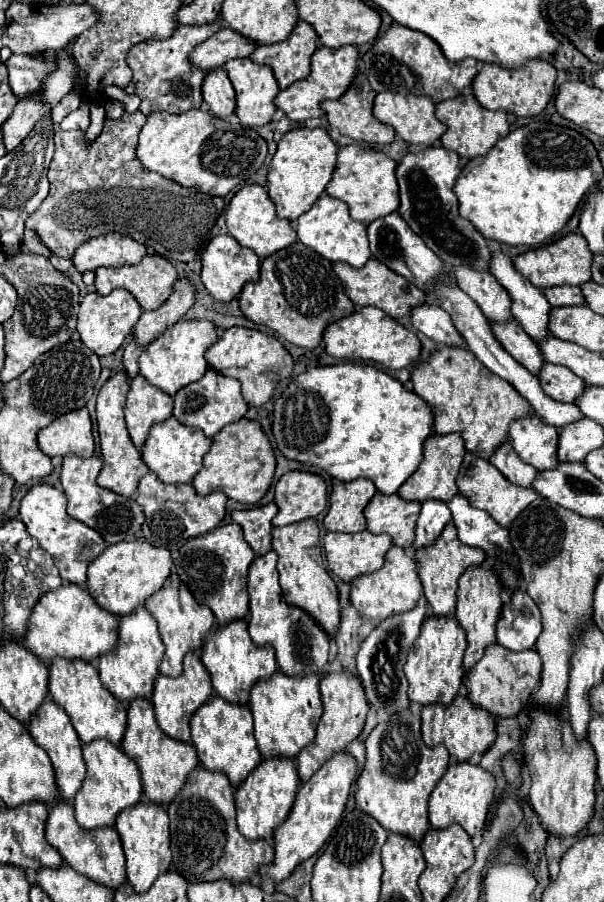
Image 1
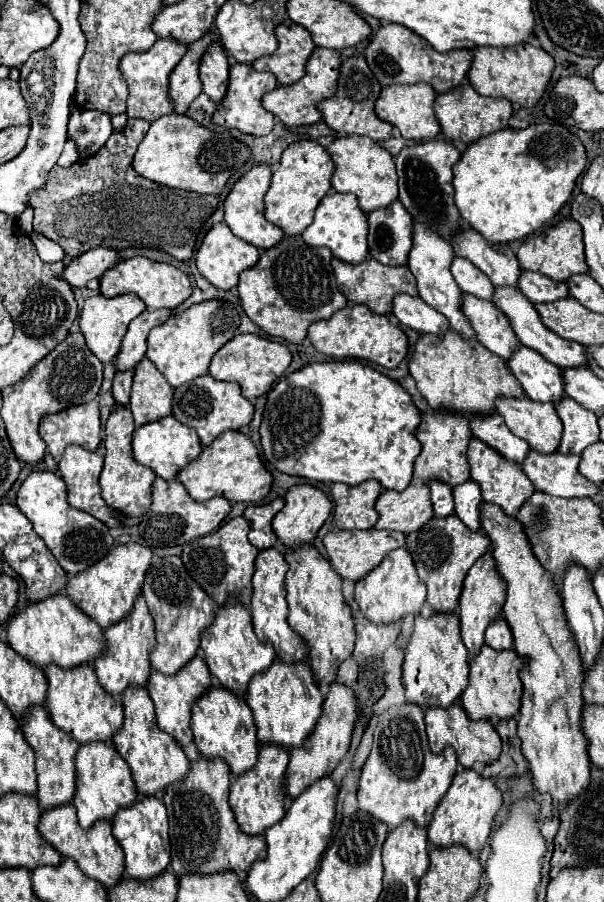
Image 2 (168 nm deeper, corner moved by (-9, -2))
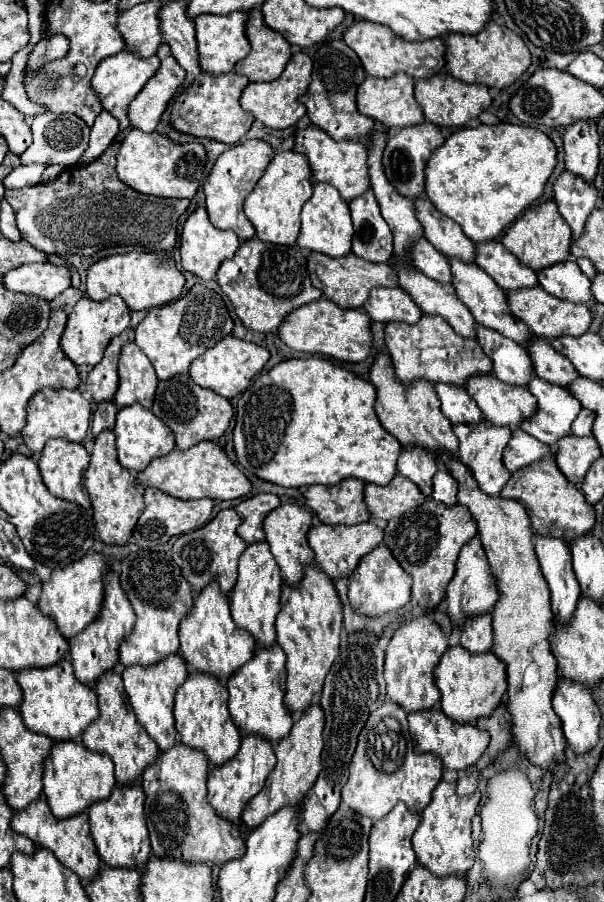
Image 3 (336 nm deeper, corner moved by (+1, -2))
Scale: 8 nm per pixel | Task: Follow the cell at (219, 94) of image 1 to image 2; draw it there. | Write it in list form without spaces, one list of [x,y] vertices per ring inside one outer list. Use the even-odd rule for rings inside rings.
[[[211,45],[207,49],[201,61],[199,75],[203,81],[203,93],[207,93],[211,101],[219,105],[219,101],[227,93],[227,77],[229,77],[229,59],[219,45]]]

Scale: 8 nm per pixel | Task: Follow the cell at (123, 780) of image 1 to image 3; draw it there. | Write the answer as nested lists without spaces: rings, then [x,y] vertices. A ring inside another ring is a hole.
[[[59,741],[49,751],[45,759],[45,773],[43,773],[43,795],[51,813],[57,819],[71,817],[73,813],[87,811],[91,803],[99,799],[107,799],[115,785],[113,761],[105,753],[93,753],[83,747],[79,741]]]

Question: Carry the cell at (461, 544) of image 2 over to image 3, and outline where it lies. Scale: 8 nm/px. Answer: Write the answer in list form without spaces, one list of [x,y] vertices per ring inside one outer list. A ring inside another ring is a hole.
[[[427,499],[417,509],[405,513],[403,519],[389,519],[383,533],[385,545],[413,579],[413,599],[419,603],[421,609],[429,611],[435,609],[445,597],[447,583],[455,575],[455,561],[459,549],[469,539],[473,539],[473,535],[477,535],[477,525],[465,505],[457,503],[453,507],[447,507],[435,499]]]

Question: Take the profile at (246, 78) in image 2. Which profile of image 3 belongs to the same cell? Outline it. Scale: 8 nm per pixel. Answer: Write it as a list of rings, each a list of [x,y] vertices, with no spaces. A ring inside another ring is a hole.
[[[231,71],[219,77],[201,73],[193,79],[193,83],[171,101],[171,117],[169,123],[173,129],[193,135],[193,137],[207,137],[213,141],[221,141],[227,145],[235,145],[241,141],[241,137],[249,131],[253,117],[245,113],[239,105],[241,89],[245,89],[249,81],[241,77],[239,73]]]

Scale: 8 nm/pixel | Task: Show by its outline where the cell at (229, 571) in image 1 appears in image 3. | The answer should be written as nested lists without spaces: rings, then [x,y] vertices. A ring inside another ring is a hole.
[[[223,509],[205,527],[177,537],[173,545],[173,559],[195,593],[199,593],[213,579],[221,585],[221,591],[225,595],[229,595],[231,589],[235,587],[237,561],[247,547],[247,543],[237,535],[237,527],[239,527],[239,515],[235,513],[235,509]]]

